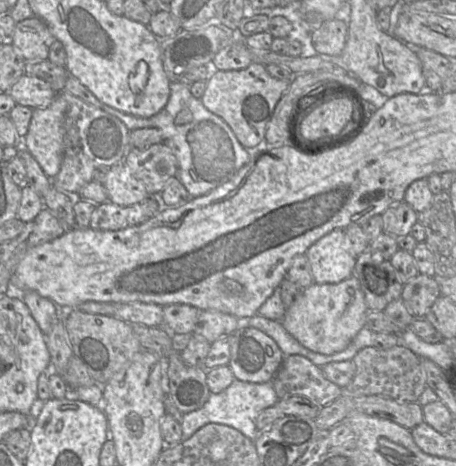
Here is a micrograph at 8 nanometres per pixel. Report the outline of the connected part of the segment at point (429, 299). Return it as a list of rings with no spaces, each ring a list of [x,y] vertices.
[[[419,273],[404,284],[401,298],[415,318],[424,318],[440,295],[438,278]]]

